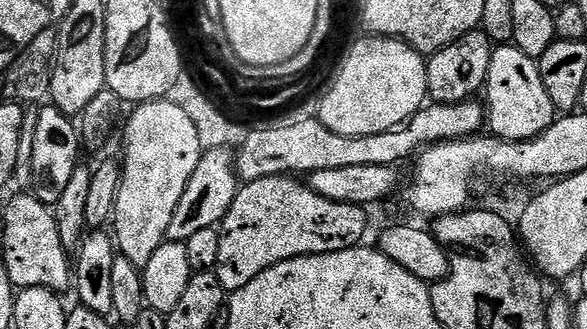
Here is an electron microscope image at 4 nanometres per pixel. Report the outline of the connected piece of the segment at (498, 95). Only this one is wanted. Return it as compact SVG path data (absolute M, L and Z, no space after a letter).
M500 43L493 48L482 97L486 102L487 128L491 136L500 137L504 141L534 139L551 127L558 116L558 111L554 103L550 103L550 95L542 84L537 58L522 55L522 51L518 51L518 47L511 43Z

